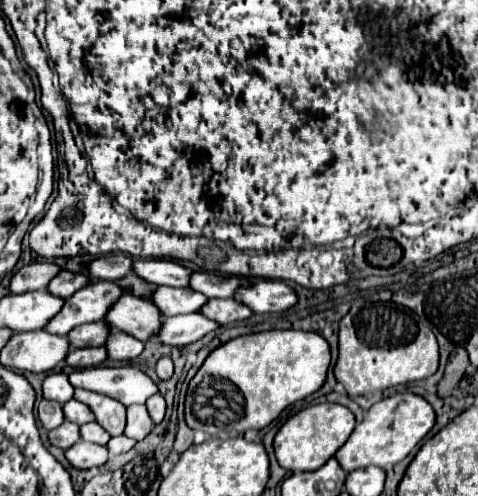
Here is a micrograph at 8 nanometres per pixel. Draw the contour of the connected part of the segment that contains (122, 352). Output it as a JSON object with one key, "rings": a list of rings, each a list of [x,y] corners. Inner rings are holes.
{"rings":[[[114,329],[106,341],[106,349],[108,349],[108,359],[124,361],[138,357],[144,351],[144,343],[138,341],[136,337],[128,337],[128,333]]]}

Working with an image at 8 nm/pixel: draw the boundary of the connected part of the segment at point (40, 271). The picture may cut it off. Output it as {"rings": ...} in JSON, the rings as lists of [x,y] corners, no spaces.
{"rings":[[[30,263],[24,265],[10,281],[12,293],[28,293],[38,289],[48,289],[48,283],[60,271],[56,263]]]}

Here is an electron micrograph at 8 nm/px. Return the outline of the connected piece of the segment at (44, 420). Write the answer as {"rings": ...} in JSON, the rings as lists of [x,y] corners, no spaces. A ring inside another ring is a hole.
{"rings":[[[42,399],[40,405],[38,405],[38,419],[40,419],[40,423],[42,423],[48,431],[60,427],[62,421],[64,421],[62,405],[58,405],[58,403],[54,403],[54,401],[48,401],[48,399]]]}

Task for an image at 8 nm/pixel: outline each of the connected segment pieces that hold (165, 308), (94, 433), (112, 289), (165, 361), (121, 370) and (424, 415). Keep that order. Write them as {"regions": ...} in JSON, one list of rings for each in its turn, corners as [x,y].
{"regions":[[[[158,287],[152,295],[152,301],[162,311],[162,315],[182,315],[196,313],[206,305],[206,297],[202,293],[194,293],[194,289],[174,289],[174,287]]],[[[86,423],[80,427],[82,439],[90,441],[90,443],[98,443],[98,445],[106,445],[106,441],[110,439],[110,433],[106,433],[106,429],[102,429],[102,425],[98,423]]],[[[92,281],[84,289],[76,291],[70,299],[66,299],[62,311],[50,319],[44,329],[50,333],[68,335],[70,329],[78,325],[102,321],[110,311],[110,305],[114,305],[122,293],[124,291],[114,281]]],[[[162,357],[156,365],[156,373],[160,379],[170,379],[172,373],[174,373],[174,365],[172,365],[172,359],[170,357]]],[[[90,367],[90,369],[74,369],[70,373],[70,383],[74,387],[82,387],[88,391],[104,393],[120,403],[134,405],[146,403],[154,393],[158,393],[158,385],[138,367]]],[[[396,393],[378,401],[370,411],[366,411],[364,421],[356,425],[348,441],[338,449],[336,459],[344,471],[354,471],[360,467],[376,465],[380,469],[390,469],[400,463],[434,427],[436,413],[432,405],[414,393]]]]}

